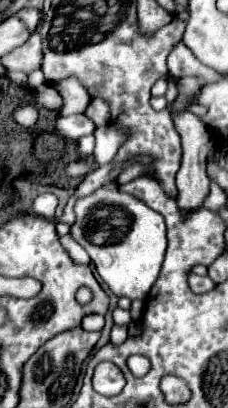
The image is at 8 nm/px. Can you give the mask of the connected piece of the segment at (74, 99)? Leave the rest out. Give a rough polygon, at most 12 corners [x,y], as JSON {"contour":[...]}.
{"contour":[[68,77],[54,85],[64,103],[60,115],[84,113],[90,95]]}

